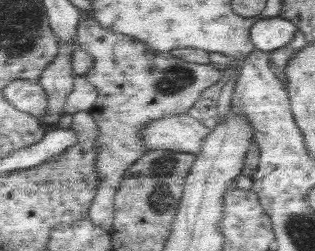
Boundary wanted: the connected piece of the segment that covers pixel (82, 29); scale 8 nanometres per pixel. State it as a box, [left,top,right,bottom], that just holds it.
[74,16,220,231]

